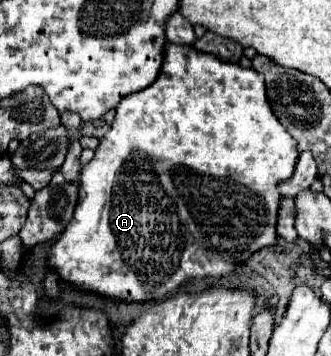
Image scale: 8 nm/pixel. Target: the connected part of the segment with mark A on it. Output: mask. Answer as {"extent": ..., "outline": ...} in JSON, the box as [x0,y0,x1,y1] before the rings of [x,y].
{"extent":[45,43,297,301],"outline":[[[165,43],[163,49],[163,67],[155,83],[151,83],[147,89],[137,91],[121,99],[121,103],[115,109],[115,121],[111,129],[101,137],[99,147],[95,149],[95,157],[81,169],[81,195],[79,195],[79,205],[77,211],[63,231],[61,239],[49,249],[49,265],[55,267],[57,275],[49,275],[45,281],[45,291],[49,297],[59,295],[57,279],[69,281],[71,285],[93,291],[99,295],[115,297],[115,299],[125,299],[125,301],[149,301],[149,299],[163,299],[169,293],[173,293],[179,285],[183,285],[187,279],[203,277],[203,275],[213,275],[221,277],[233,271],[233,263],[243,263],[253,255],[255,251],[273,245],[277,239],[277,209],[279,209],[279,191],[277,183],[289,179],[293,175],[293,167],[297,163],[297,143],[289,135],[289,131],[279,123],[279,119],[273,115],[271,105],[267,103],[265,95],[265,85],[263,85],[263,75],[241,67],[239,63],[229,63],[221,61],[215,55],[201,53],[191,45],[175,45],[175,43]]]}

